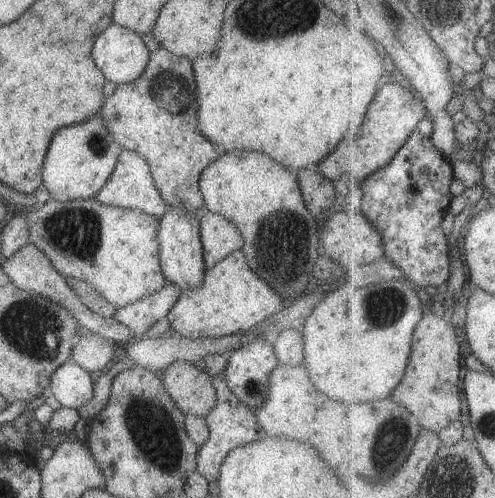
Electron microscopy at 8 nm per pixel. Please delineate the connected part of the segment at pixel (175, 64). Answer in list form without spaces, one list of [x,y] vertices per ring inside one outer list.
[[[159,48],[156,51],[150,51],[146,67],[141,73],[141,76],[138,76],[130,83],[119,83],[111,96],[104,98],[104,103],[102,104],[99,113],[100,117],[103,119],[104,127],[106,128],[106,131],[110,132],[112,139],[122,149],[136,152],[147,161],[156,189],[159,191],[159,194],[161,195],[161,198],[164,200],[166,205],[176,209],[183,209],[186,213],[201,214],[201,212],[204,210],[204,202],[200,193],[200,189],[198,188],[198,180],[201,171],[208,164],[211,164],[211,161],[214,161],[219,154],[216,146],[213,146],[209,140],[205,140],[205,137],[201,136],[201,134],[199,134],[199,130],[197,130],[197,118],[195,118],[195,112],[197,112],[198,106],[195,104],[195,80],[193,80],[193,74],[194,72],[192,69],[192,61],[190,61],[188,58],[175,56],[172,52],[169,52],[167,49],[163,48]]]

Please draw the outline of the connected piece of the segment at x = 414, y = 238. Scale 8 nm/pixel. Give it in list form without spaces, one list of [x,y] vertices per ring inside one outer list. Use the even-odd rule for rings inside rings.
[[[415,131],[385,167],[374,172],[354,190],[346,190],[347,200],[357,205],[382,232],[385,256],[399,267],[413,286],[447,284],[451,276],[449,244],[442,227],[451,204],[454,165],[436,146],[434,140]]]

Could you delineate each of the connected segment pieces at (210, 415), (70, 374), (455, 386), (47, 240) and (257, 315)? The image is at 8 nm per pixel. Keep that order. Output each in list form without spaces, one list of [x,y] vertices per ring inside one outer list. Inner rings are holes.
[[[213,380],[213,386],[217,390],[216,405],[204,416],[208,426],[208,439],[198,446],[196,456],[196,471],[213,482],[218,479],[218,472],[225,455],[232,449],[257,440],[263,440],[263,430],[259,428],[253,410],[239,402],[239,399],[227,388],[223,380]]]
[[[67,362],[59,365],[50,376],[48,394],[53,395],[62,407],[78,409],[92,397],[89,372],[78,364]]]
[[[425,314],[414,330],[406,375],[391,397],[397,404],[410,410],[420,420],[423,428],[440,433],[451,423],[459,421],[463,414],[459,384],[461,384],[461,344],[457,332],[441,316]]]
[[[75,199],[60,203],[47,200],[32,213],[25,212],[28,220],[28,240],[51,261],[59,274],[82,280],[95,289],[112,305],[122,307],[163,288],[166,278],[158,261],[158,217],[137,209],[122,209],[101,204],[93,199]]]
[[[236,250],[224,256],[215,266],[205,268],[200,287],[181,292],[165,318],[177,335],[210,339],[247,332],[281,309],[279,294],[247,266],[242,251]]]

